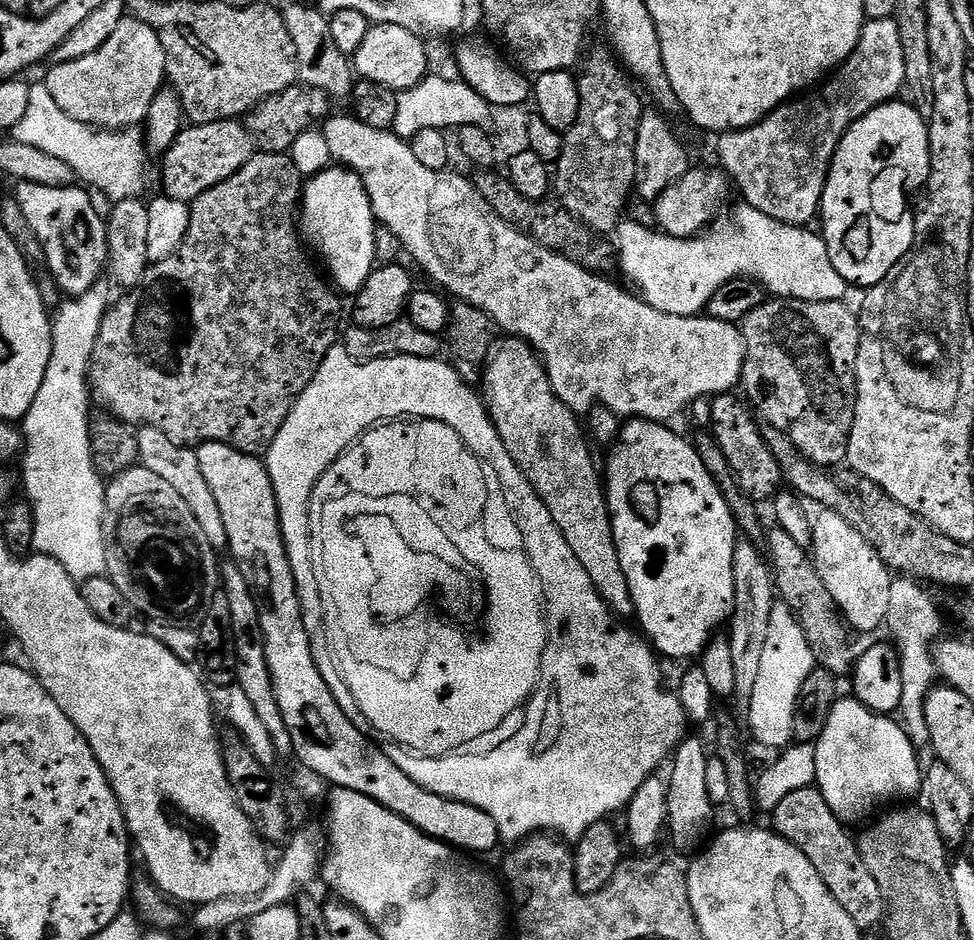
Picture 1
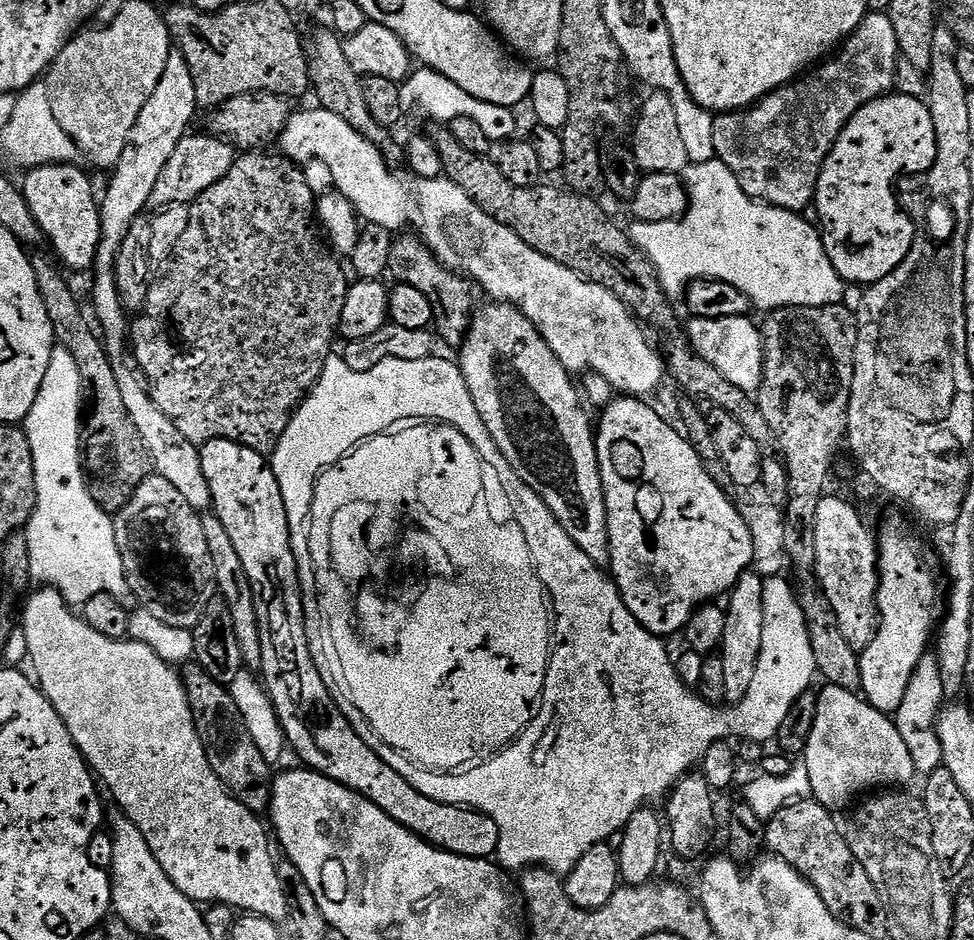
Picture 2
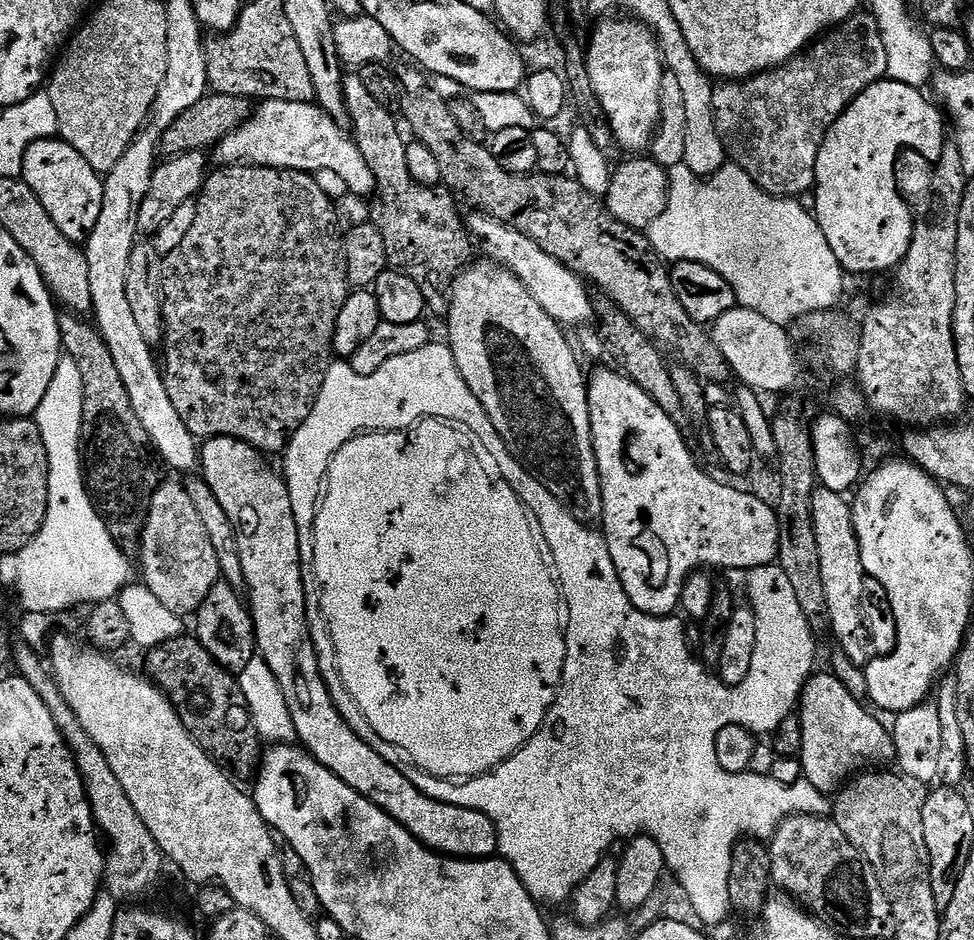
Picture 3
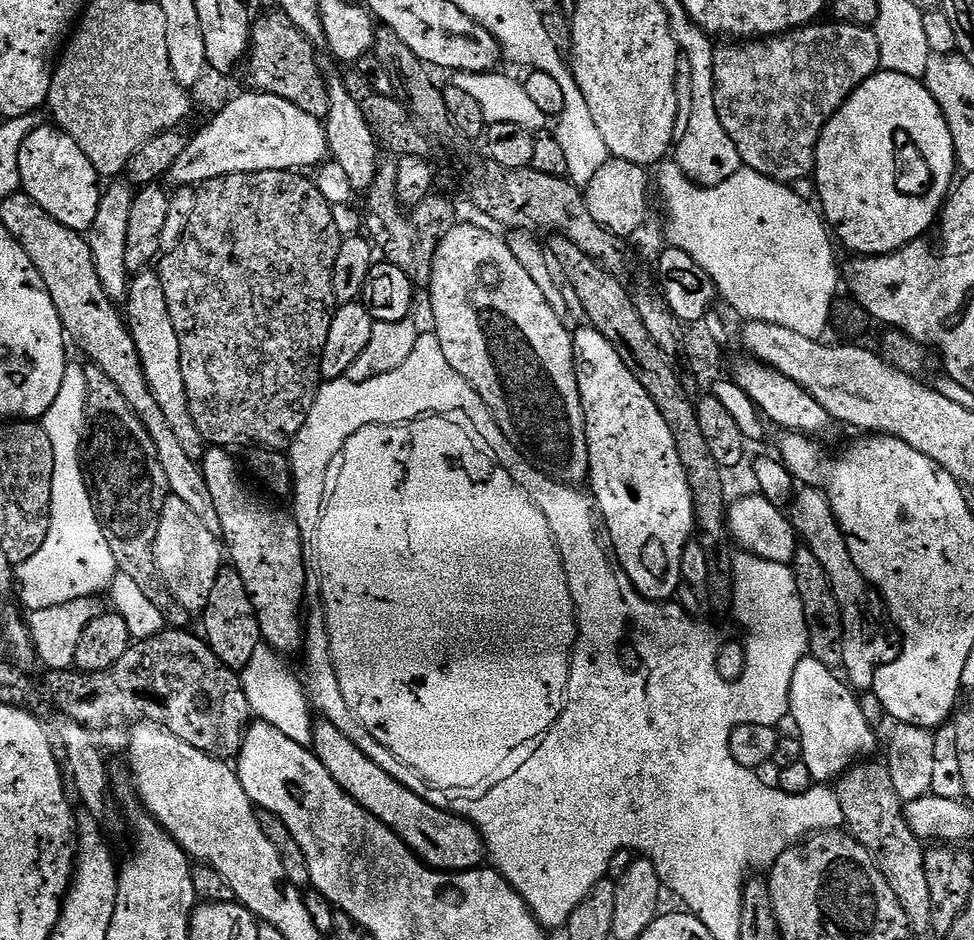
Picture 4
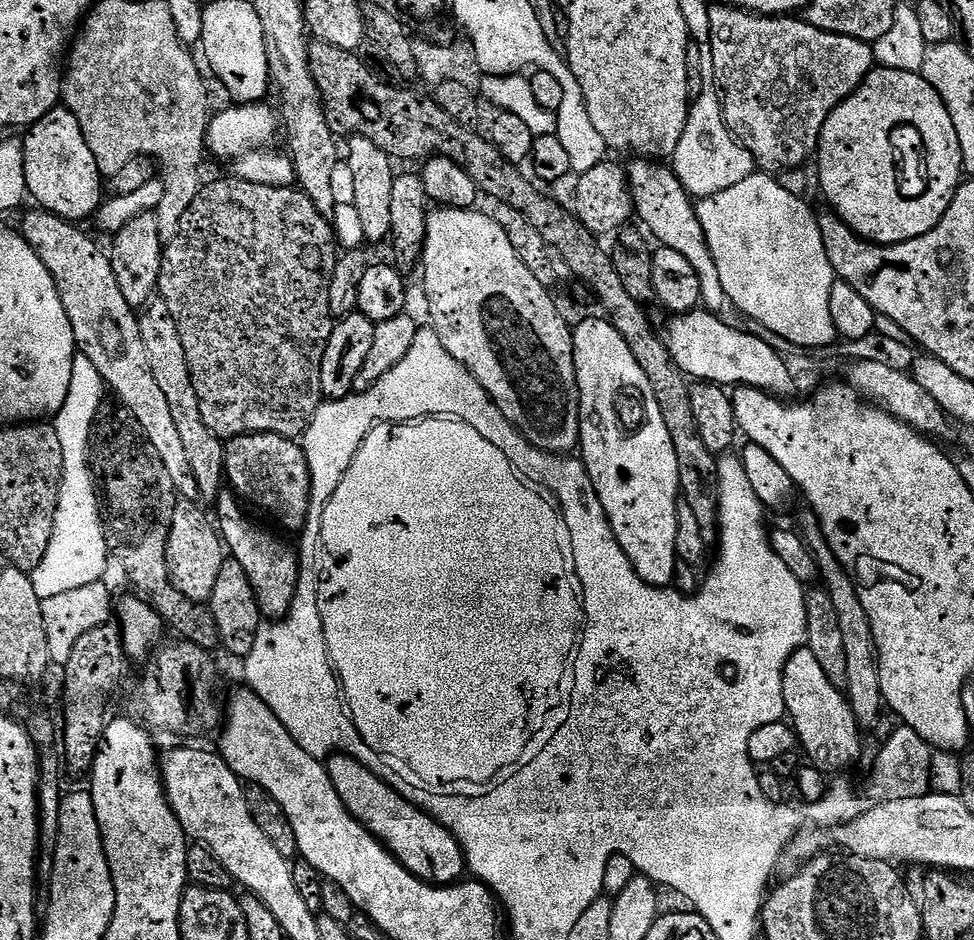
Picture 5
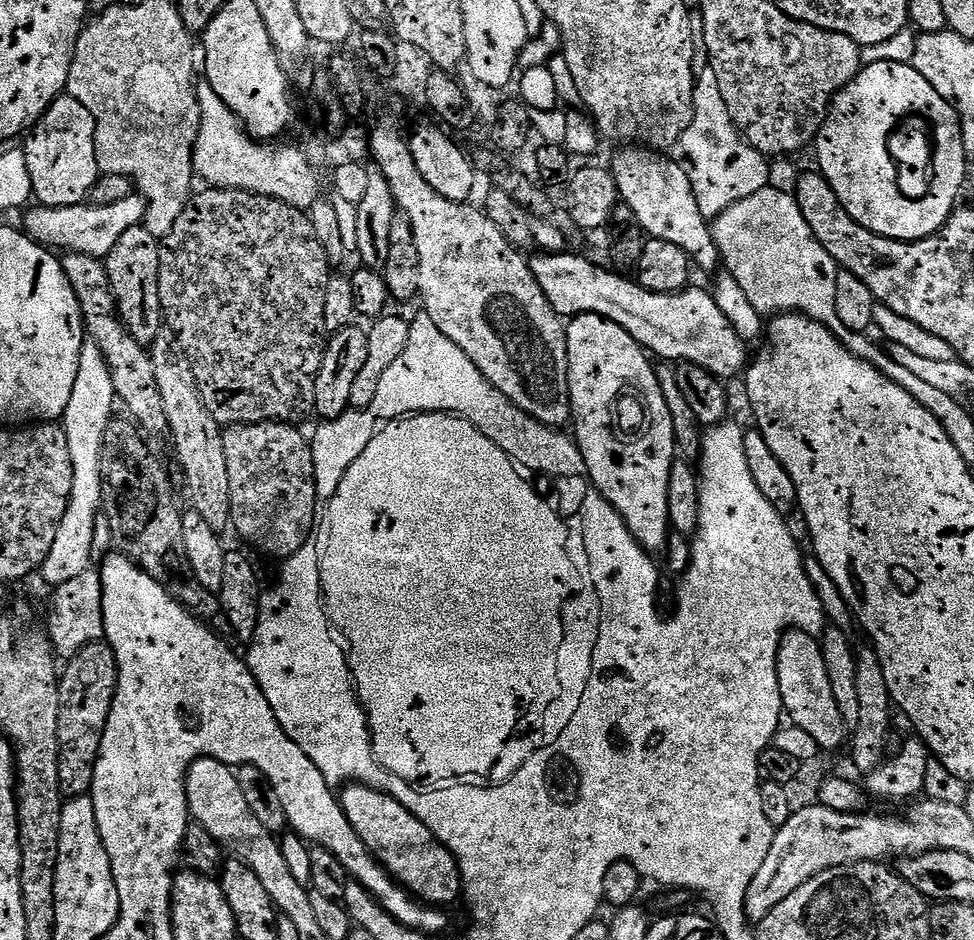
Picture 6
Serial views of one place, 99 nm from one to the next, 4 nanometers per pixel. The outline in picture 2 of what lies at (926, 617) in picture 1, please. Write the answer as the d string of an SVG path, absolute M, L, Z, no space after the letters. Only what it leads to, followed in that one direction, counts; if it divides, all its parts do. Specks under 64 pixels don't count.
M925 654L918 662L906 686L906 694L902 694L902 702L894 713L896 729L898 734L902 734L902 742L906 742L906 750L910 750L910 758L917 773L927 774L943 765L942 742L938 742L936 720L940 717L940 710L945 700L938 658L935 654Z

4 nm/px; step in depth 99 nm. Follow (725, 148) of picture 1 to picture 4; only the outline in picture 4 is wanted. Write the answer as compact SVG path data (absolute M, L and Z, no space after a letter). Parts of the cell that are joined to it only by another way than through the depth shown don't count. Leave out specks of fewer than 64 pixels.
M813 22L802 28L794 28L790 32L783 33L771 38L760 38L755 42L724 42L716 48L716 57L714 58L714 102L718 106L718 118L722 118L722 126L730 138L734 138L734 146L738 146L740 163L745 168L752 168L758 174L762 174L771 180L777 180L779 184L795 185L795 180L804 180L813 175L816 167L816 147L818 138L826 126L826 122L845 104L850 98L850 94L859 84L866 82L866 78L873 76L881 67L878 38L871 27L863 28L853 24L842 24L831 22Z

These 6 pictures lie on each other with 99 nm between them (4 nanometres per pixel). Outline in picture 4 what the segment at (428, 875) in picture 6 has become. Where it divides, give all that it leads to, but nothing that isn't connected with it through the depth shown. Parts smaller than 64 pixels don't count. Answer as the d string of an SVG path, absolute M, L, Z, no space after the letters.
M320 722L313 727L313 752L326 766L330 778L338 782L340 789L358 806L362 806L374 818L378 818L388 828L393 828L402 838L402 842L416 857L424 861L430 868L437 868L439 872L468 872L471 868L479 868L485 863L486 849L480 831L468 820L456 816L453 812L439 809L424 801L414 790L410 790L398 778L391 776L378 762L374 762L338 726L327 722Z

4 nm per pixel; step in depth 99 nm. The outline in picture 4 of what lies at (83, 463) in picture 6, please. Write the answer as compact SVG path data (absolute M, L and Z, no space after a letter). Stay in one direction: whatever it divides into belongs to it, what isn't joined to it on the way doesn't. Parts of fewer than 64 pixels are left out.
M69 363L62 378L62 390L58 390L54 406L50 406L42 421L54 446L50 530L38 554L19 564L14 572L18 584L20 580L19 603L25 609L28 607L30 611L40 614L48 613L54 606L62 606L62 602L74 602L74 598L99 597L103 588L104 591L111 589L112 579L118 571L114 550L110 550L110 542L96 515L96 505L92 502L82 463L82 445L88 418L88 386L84 369L83 363Z

